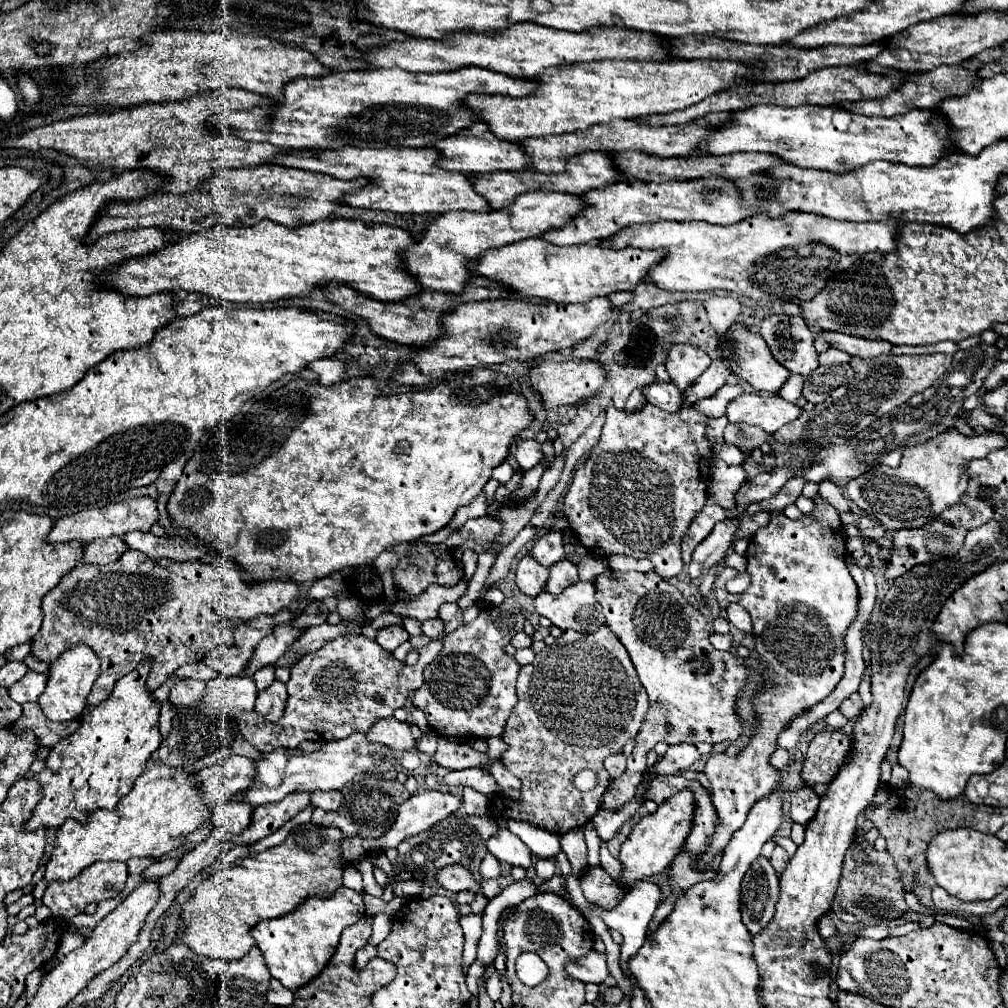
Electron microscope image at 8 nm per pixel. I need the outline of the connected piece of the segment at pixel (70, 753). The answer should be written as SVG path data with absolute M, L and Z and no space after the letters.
M143 659L141 671L133 669L127 677L119 679L111 695L81 717L83 721L75 735L67 735L51 749L47 769L35 775L43 789L43 799L33 809L33 817L27 823L29 831L35 831L39 825L61 827L67 819L85 821L87 811L77 809L73 803L73 793L81 787L95 793L95 809L113 809L119 799L133 789L135 779L145 771L145 761L163 741L159 733L161 703L145 683L151 665L151 659Z

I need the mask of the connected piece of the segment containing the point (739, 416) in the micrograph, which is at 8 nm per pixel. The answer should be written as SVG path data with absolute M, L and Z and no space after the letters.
M743 393L727 405L729 423L759 425L769 433L795 421L801 413L803 413L801 407L785 401L779 395L761 397L753 393Z

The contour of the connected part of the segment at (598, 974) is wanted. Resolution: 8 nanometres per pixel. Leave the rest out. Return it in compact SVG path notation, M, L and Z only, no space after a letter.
M591 951L591 955L585 955L583 959L577 959L567 967L575 979L583 979L583 983L605 983L609 979L607 969L607 957L601 957L601 953Z

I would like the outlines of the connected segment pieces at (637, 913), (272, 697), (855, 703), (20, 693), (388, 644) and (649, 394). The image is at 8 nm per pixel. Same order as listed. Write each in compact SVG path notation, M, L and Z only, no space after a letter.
M639 881L611 911L591 903L591 911L597 917L601 917L609 929L617 929L623 935L619 959L621 967L623 959L635 955L635 951L639 951L639 947L643 945L649 923L659 907L659 901L661 901L661 887L655 885L653 881Z
M275 679L267 689L263 689L259 693L257 703L255 703L255 711L259 711L265 719L275 723L283 713L285 701L287 701L287 685Z
M855 693L855 695L847 697L847 699L841 703L839 711L841 711L847 719L851 719L851 721L853 721L853 719L857 719L857 717L859 717L859 711L863 711L863 701L861 701L859 693Z
M27 671L27 675L23 679L19 679L19 683L9 687L11 699L15 699L17 703L27 703L27 701L37 701L39 695L45 691L47 687L47 673L35 673L35 671Z
M398 625L383 627L383 629L379 629L379 633L377 633L377 643L379 643L383 649L387 649L387 651L397 649L403 641L407 641L408 639L409 634L405 628Z
M655 381L643 389L643 395L649 403L669 413L677 413L685 405L685 393L679 391L673 383Z

